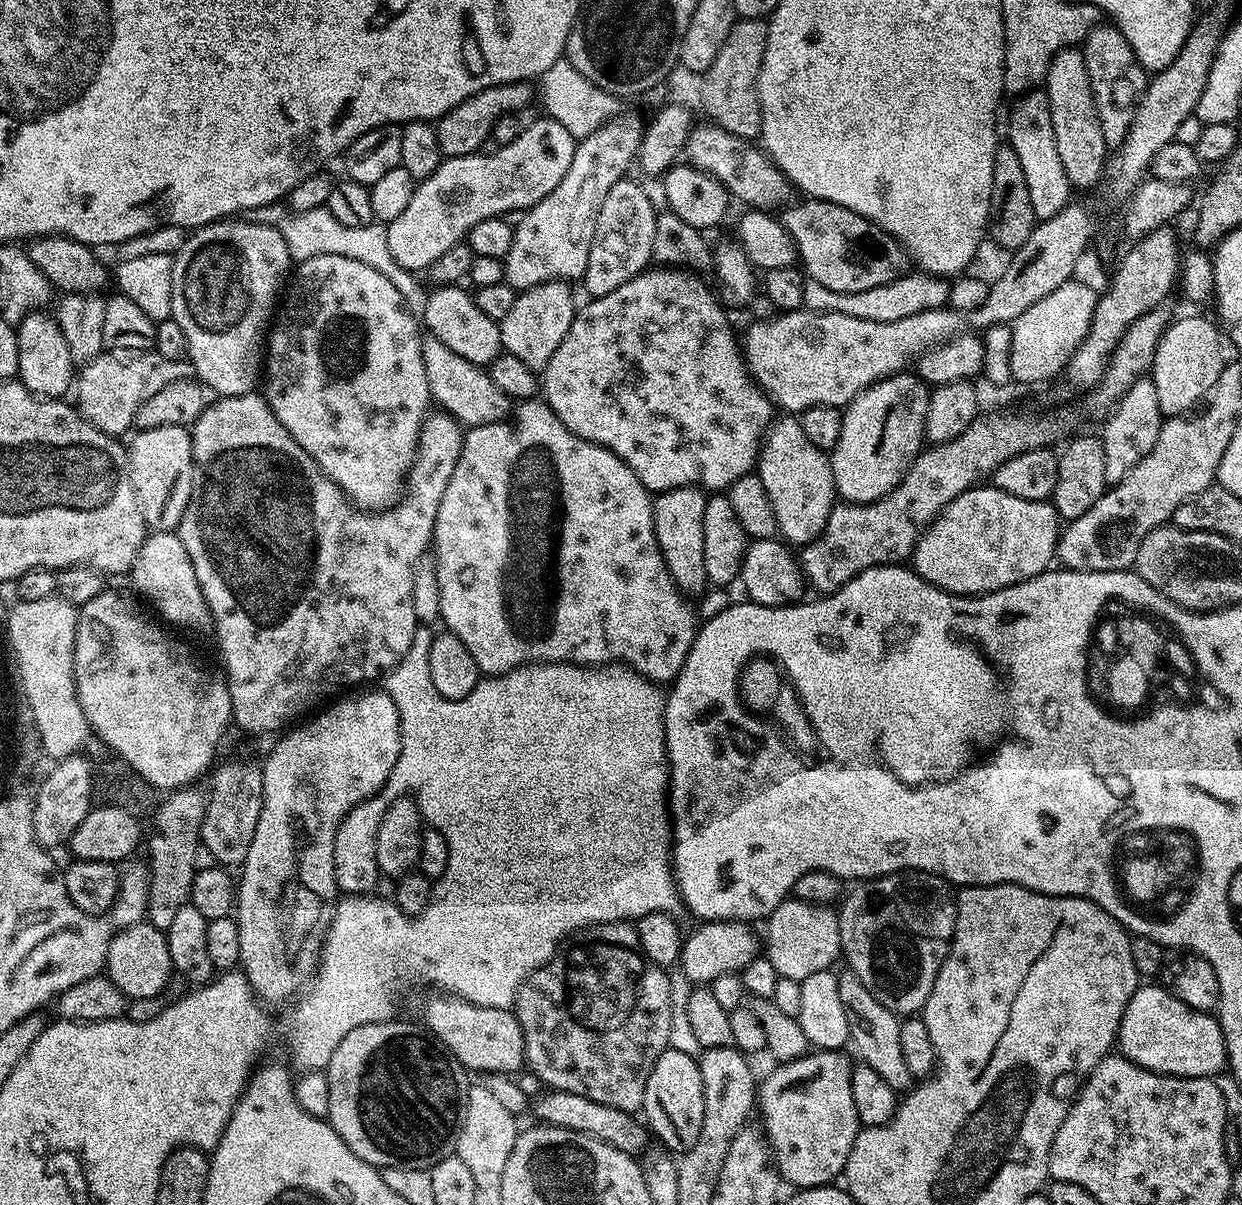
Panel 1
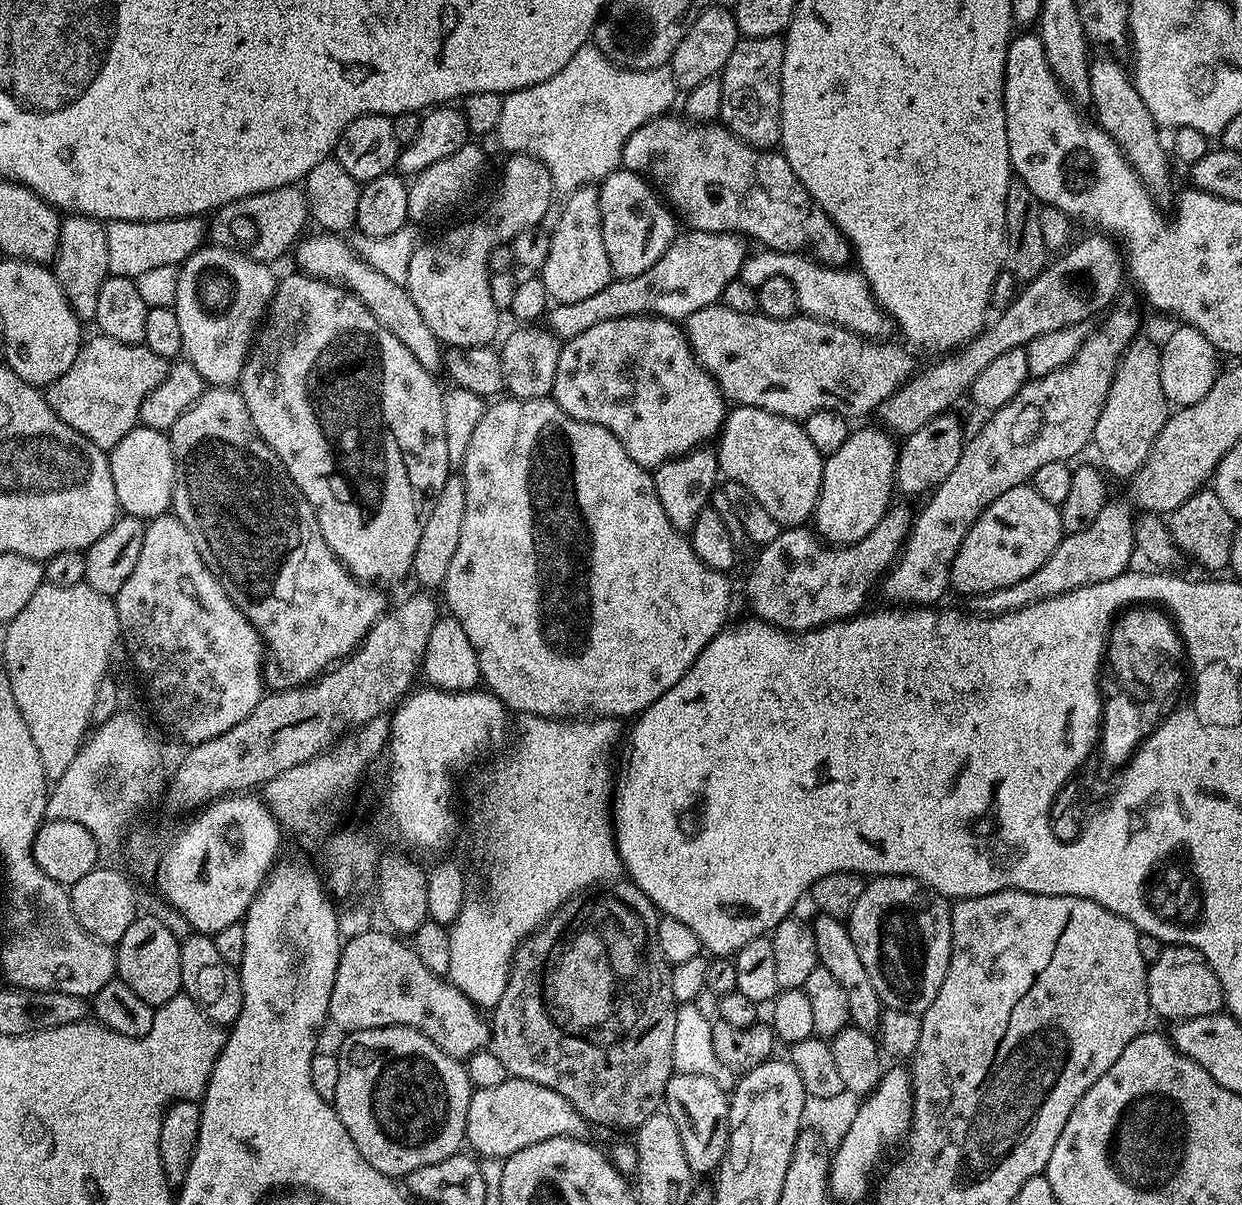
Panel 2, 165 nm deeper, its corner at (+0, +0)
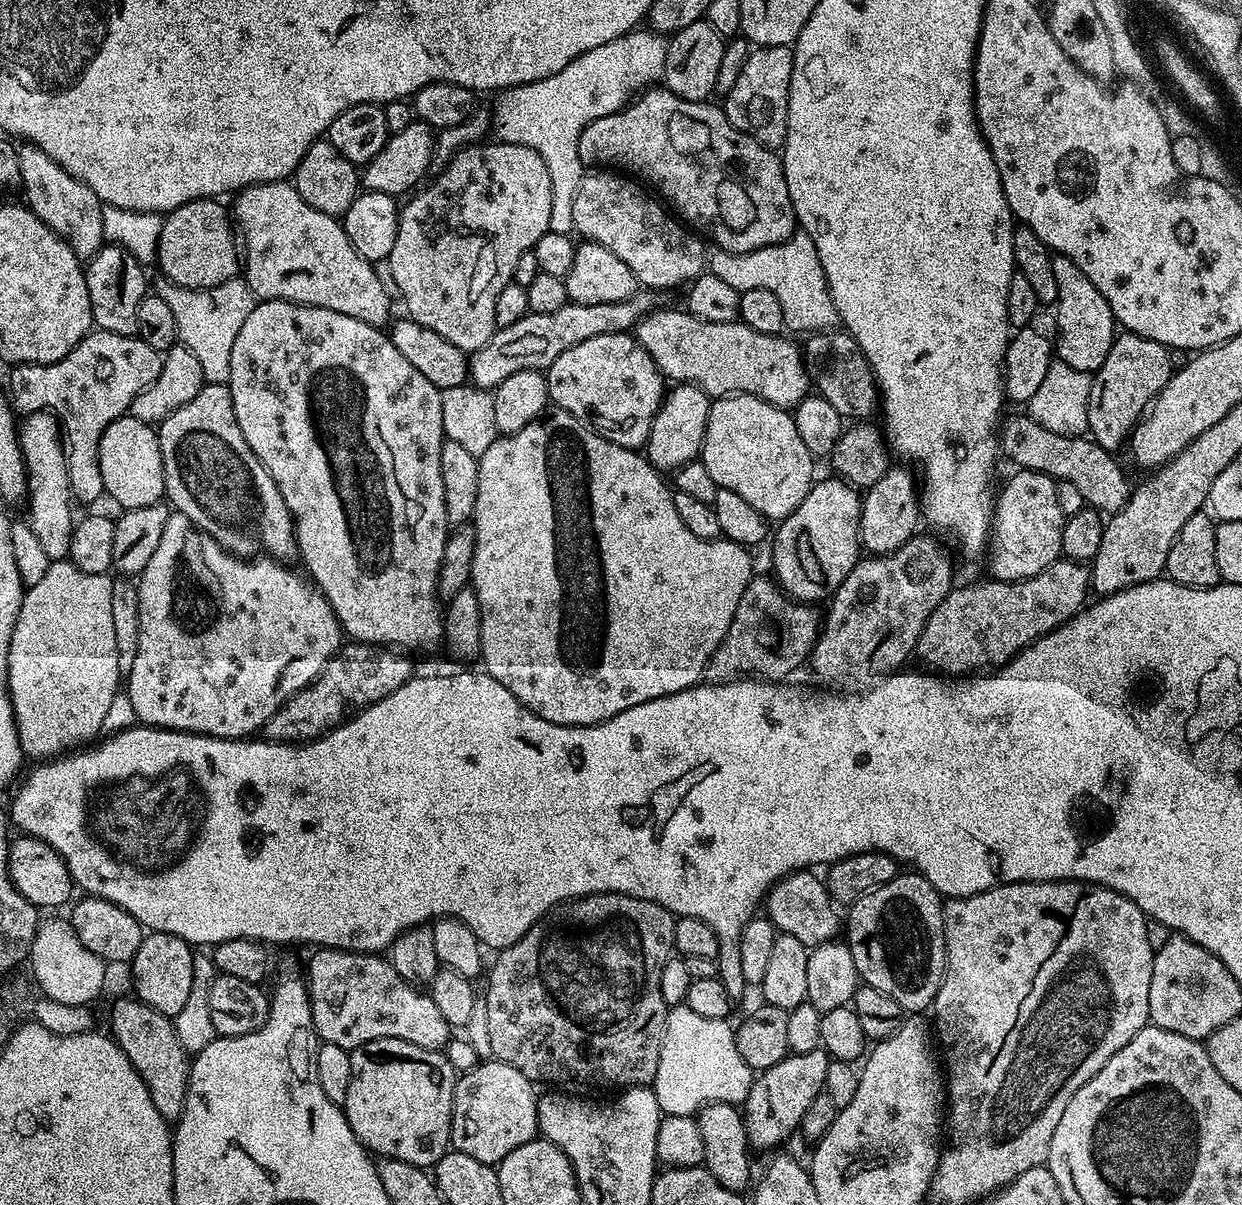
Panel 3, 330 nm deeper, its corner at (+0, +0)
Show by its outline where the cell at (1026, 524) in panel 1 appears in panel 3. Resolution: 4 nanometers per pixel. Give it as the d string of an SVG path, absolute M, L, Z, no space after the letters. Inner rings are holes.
M1027 470L1013 471L1013 476L1004 484L1004 489L999 489L994 500L992 513L992 531L986 549L986 561L993 577L998 580L1025 580L1034 574L1042 574L1046 566L1061 559L1062 530L1065 517L1062 506L1058 506L1057 481L1044 472L1030 472Z

